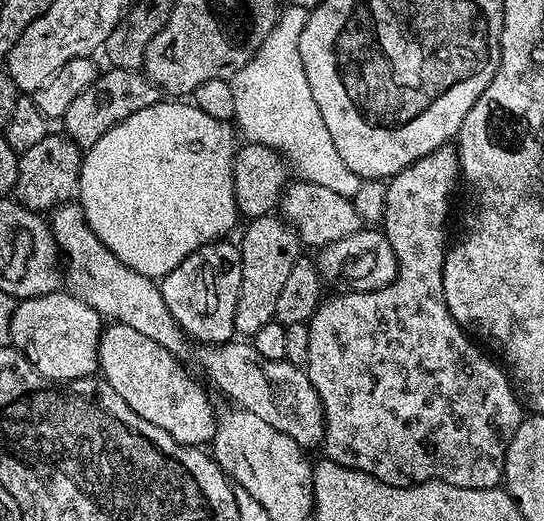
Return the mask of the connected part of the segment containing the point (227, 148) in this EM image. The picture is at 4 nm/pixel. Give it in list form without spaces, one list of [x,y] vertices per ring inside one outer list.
[[[185,100],[156,102],[151,108],[131,112],[127,120],[103,132],[103,136],[84,151],[76,201],[91,232],[99,236],[115,257],[123,260],[127,268],[160,280],[179,268],[191,252],[208,242],[224,239],[228,235],[225,233],[239,221],[233,183],[233,157],[238,145],[234,127],[229,122],[215,120],[215,116],[207,116],[207,112]]]

